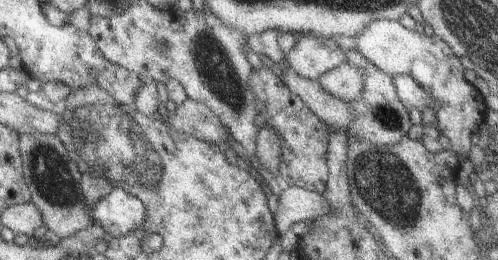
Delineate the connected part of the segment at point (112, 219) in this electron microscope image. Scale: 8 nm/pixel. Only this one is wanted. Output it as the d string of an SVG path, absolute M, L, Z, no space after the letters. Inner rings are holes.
M115 186L108 196L92 206L91 217L109 238L118 238L134 232L146 222L146 208L138 198Z

